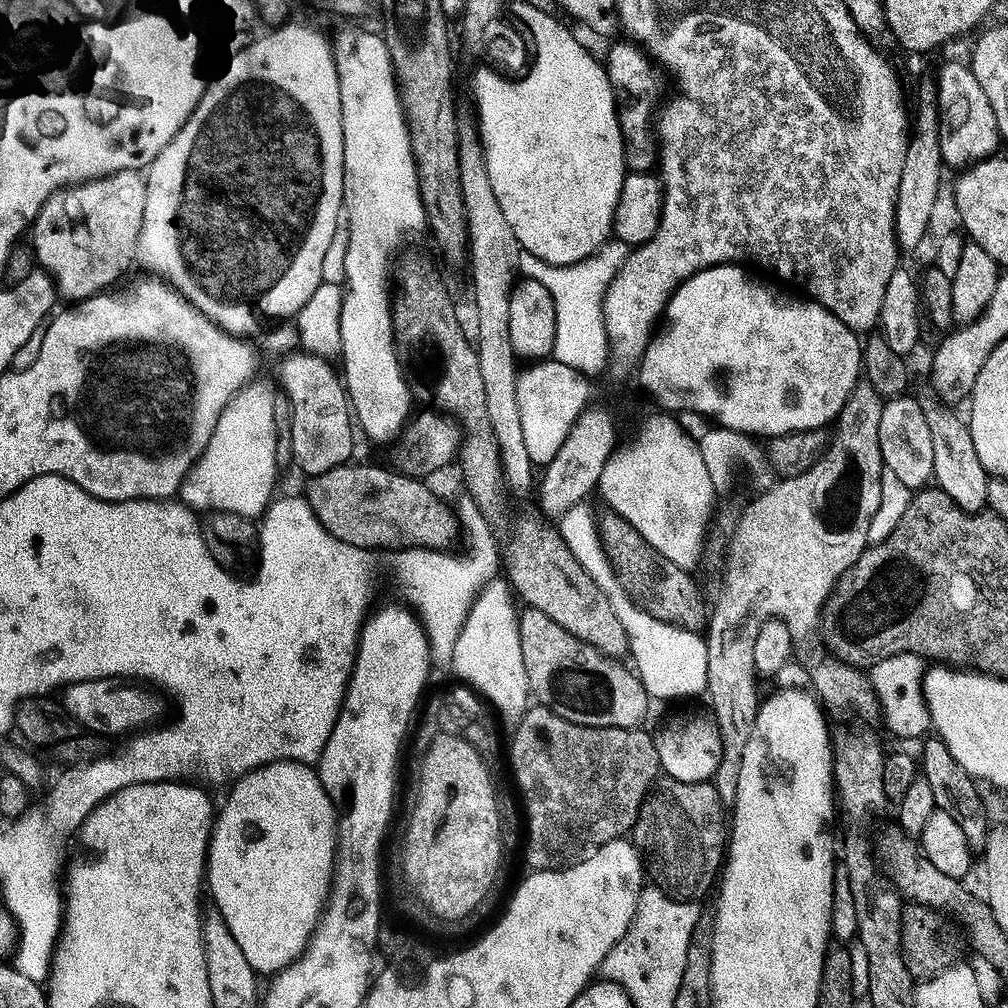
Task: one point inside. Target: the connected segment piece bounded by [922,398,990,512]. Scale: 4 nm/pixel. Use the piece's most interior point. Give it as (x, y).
(956, 471)

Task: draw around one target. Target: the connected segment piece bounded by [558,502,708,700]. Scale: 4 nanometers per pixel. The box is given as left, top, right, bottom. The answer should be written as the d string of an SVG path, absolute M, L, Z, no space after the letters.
M584 502L576 504L569 512L559 517L558 531L572 557L604 593L612 613L622 624L622 630L626 630L630 660L633 660L631 663L640 678L640 683L647 690L649 697L656 699L657 696L660 700L676 700L679 696L701 695L706 686L707 643L695 631L688 631L651 617L650 614L639 609L623 592L600 544L597 519L594 516L592 518L592 512L586 505L587 503Z

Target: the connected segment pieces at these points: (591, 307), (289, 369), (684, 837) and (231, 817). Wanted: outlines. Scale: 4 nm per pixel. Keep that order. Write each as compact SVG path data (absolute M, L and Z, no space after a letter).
M607 238L594 244L577 260L551 262L537 256L525 255L523 275L527 279L537 280L544 284L555 304L558 321L555 363L577 378L591 377L602 363L600 327L596 321L596 300L621 257L622 248L611 244Z
M297 352L284 362L280 363L279 385L293 412L293 454L295 467L308 472L309 477L320 476L326 470L337 468L340 464L347 464L352 456L352 428L354 432L354 413L350 407L348 393L342 387L341 377L328 369L318 359Z
M664 778L653 784L648 795L644 797L630 839L646 865L647 879L655 887L681 902L696 902L699 901L699 896L706 895L711 888L713 891L721 875L729 835L730 824L726 819L725 809L711 783L695 784Z
M275 760L272 764L264 764L261 768L256 768L252 772L247 772L244 776L239 777L228 790L228 801L221 808L219 805L214 816L212 837L208 840L206 888L207 891L212 891L212 898L216 902L214 904L215 909L222 914L224 921L230 926L230 934L234 934L234 940L241 947L242 954L246 954L246 962L250 962L252 969L261 977L268 975L268 977L271 977L273 974L281 972L282 969L289 968L303 954L304 948L308 945L308 940L312 937L312 932L320 920L320 914L327 905L336 866L338 808L328 796L328 791L320 784L317 769L306 764L300 764L297 760Z

